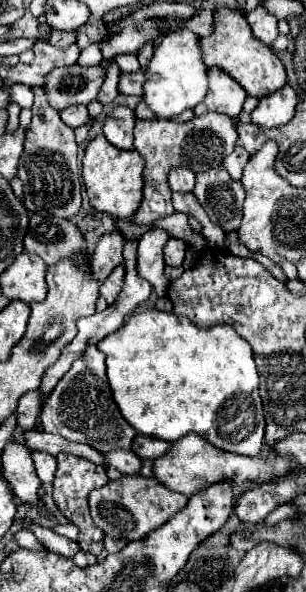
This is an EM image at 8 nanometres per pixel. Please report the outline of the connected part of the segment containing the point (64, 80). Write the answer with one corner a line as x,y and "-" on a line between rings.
59,67
45,75
43,91
49,101
49,105
57,111
63,111
77,103
91,103
105,79
105,71
95,67

